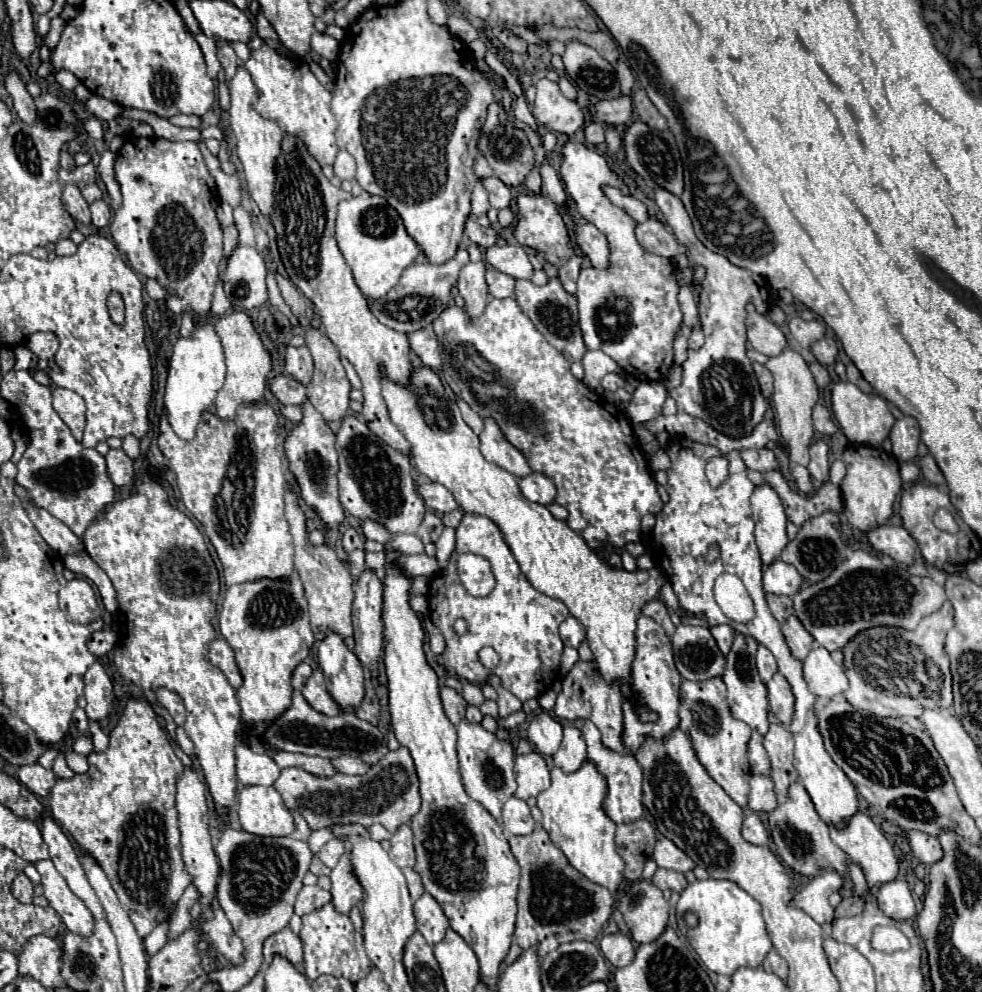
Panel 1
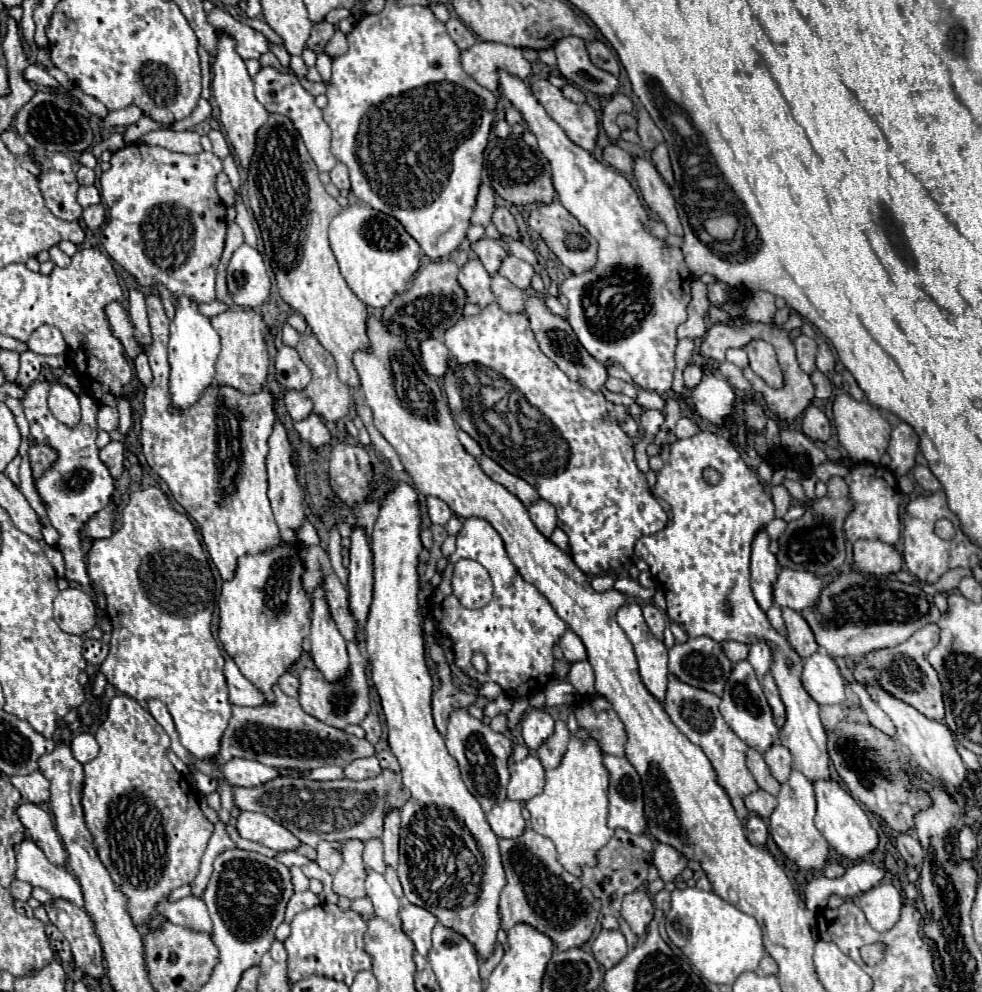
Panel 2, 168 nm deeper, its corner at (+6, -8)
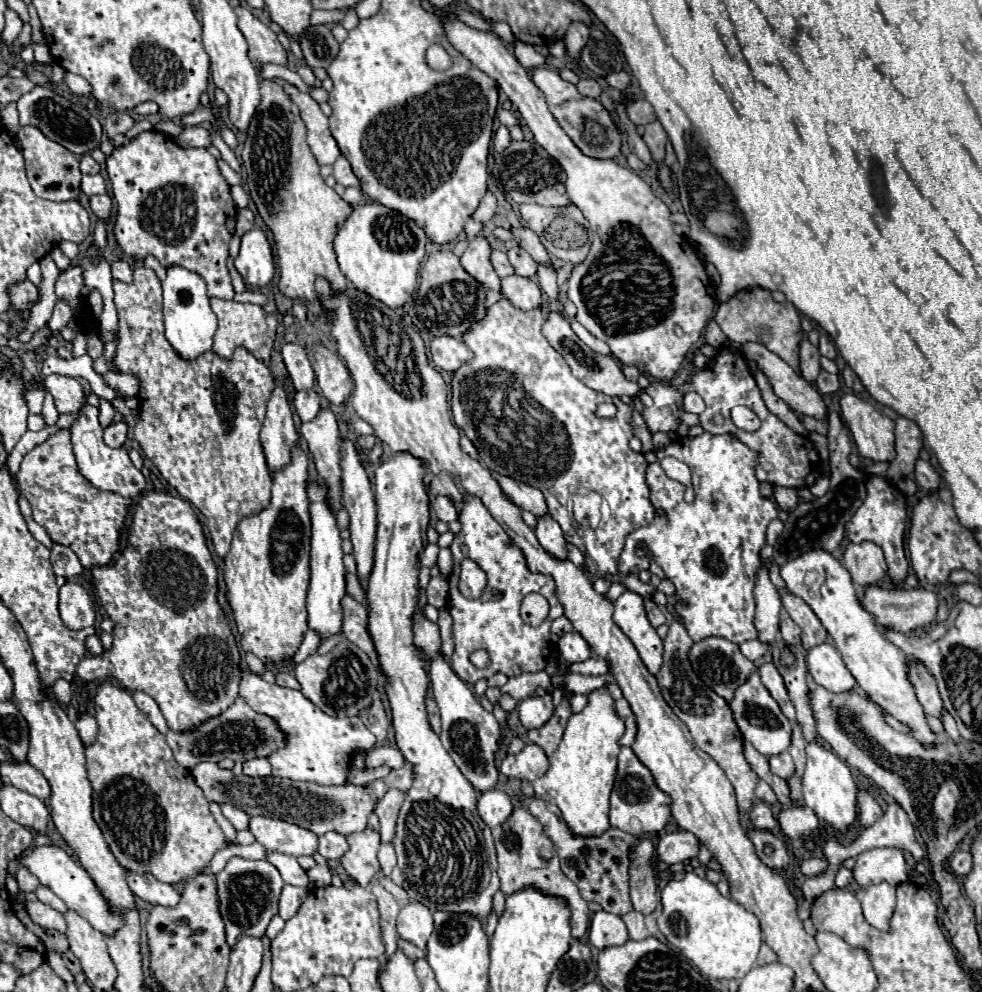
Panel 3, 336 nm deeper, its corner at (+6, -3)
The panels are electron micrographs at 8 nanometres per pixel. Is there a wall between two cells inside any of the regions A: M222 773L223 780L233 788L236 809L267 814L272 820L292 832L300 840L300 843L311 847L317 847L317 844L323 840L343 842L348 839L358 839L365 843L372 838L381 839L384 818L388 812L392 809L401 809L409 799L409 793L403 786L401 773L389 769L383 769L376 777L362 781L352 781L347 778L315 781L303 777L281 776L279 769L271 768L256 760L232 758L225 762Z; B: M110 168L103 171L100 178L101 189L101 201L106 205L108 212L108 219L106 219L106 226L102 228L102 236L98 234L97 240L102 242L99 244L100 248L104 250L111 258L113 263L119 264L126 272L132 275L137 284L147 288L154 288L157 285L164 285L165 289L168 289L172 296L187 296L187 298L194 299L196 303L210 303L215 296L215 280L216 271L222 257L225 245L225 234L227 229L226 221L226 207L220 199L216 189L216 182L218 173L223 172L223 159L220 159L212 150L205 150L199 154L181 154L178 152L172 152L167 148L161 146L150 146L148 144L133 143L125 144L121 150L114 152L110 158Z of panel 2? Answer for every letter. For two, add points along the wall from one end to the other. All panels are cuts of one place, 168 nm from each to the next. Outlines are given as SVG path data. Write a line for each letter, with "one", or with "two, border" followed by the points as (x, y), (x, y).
A: two, border (280, 775), (254, 787), (233, 789)
B: one

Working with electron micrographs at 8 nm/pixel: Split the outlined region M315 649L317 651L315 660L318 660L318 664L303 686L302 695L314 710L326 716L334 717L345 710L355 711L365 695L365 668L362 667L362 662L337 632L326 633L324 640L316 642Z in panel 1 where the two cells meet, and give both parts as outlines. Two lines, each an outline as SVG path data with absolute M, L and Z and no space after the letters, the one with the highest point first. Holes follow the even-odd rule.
M337 632L326 633L324 640L316 642L315 649L316 666L324 673L329 694L341 711L355 711L365 695L365 668L362 662Z
M314 667L312 675L303 686L302 695L314 710L318 710L318 712L330 717L340 714L339 704L334 701L334 698L332 698L326 688L322 669Z

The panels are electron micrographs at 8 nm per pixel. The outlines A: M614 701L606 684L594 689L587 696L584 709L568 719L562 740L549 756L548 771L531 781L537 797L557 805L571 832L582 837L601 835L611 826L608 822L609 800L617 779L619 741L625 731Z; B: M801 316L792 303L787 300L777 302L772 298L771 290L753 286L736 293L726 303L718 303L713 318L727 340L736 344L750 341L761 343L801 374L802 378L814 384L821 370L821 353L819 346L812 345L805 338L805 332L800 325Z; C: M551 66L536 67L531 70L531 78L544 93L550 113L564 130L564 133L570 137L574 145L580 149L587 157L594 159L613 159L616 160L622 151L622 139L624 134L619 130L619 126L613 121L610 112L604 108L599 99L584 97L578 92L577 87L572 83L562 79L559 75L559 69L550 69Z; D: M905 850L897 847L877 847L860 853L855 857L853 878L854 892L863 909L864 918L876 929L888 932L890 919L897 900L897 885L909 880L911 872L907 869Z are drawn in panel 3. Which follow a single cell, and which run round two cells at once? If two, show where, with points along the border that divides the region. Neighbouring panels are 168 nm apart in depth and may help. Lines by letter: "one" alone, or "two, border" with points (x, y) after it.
A: one
B: two, border (804, 337), (798, 345), (798, 370), (800, 373)
C: one
D: two, border (896, 886), (883, 880), (876, 884), (856, 887)

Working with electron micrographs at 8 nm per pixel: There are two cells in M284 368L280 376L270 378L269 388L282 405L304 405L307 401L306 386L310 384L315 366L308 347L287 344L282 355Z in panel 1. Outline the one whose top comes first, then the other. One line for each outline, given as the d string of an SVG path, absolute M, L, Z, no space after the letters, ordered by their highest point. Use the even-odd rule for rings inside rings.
M287 344L282 355L285 354L284 368L281 368L282 372L288 373L291 378L301 382L303 386L308 386L315 369L312 354L308 347L305 345L294 347L294 345Z
M280 371L280 376L270 378L269 388L282 405L304 405L307 401L306 387L291 378L288 373Z

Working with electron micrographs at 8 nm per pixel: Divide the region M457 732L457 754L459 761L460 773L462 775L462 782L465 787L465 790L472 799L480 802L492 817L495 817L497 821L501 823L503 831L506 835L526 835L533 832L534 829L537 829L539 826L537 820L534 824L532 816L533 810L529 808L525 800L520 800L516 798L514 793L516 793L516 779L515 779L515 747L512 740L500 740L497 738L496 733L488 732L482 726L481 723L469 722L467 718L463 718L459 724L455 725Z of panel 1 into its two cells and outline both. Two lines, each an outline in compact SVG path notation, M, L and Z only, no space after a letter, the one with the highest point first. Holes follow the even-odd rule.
M465 717L455 728L459 768L465 790L500 822L502 805L516 793L514 742L500 740L496 733L488 732L481 723L469 722Z
M514 795L502 805L501 827L506 835L526 835L533 832L539 826L537 820L534 824L533 810L529 808L525 800L520 800Z

